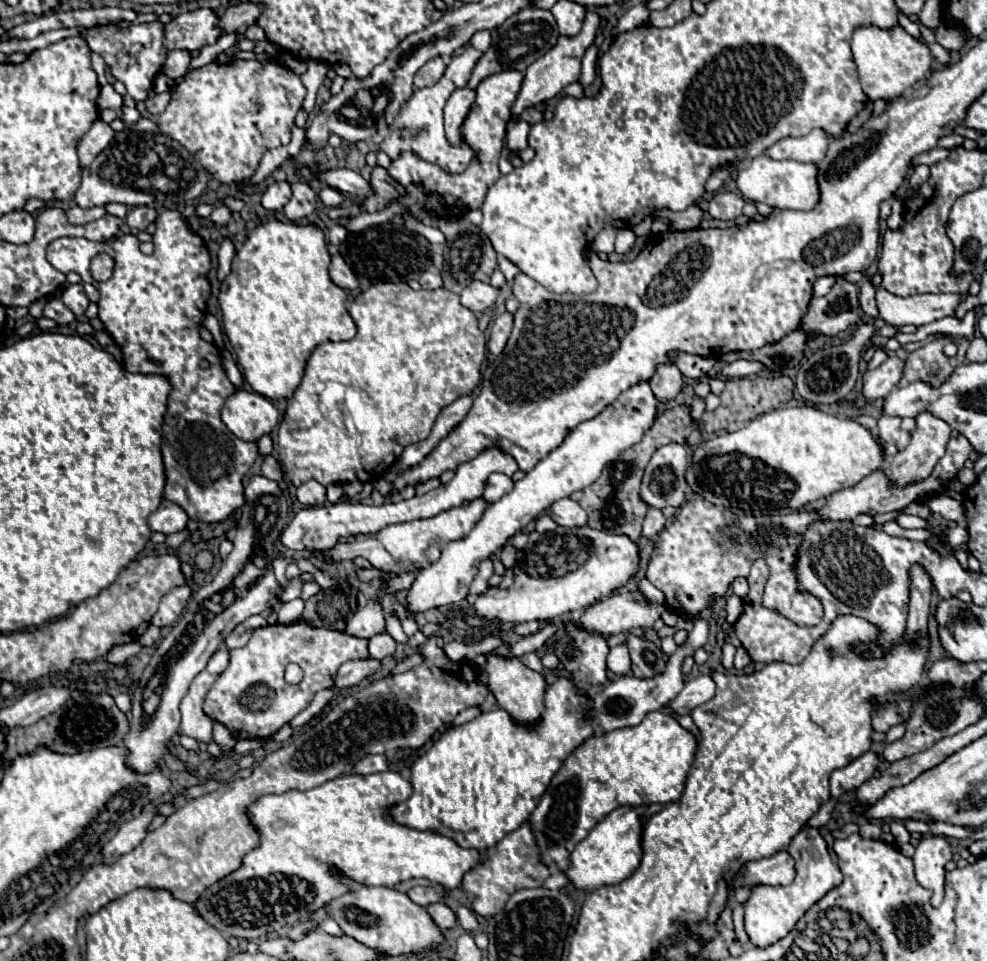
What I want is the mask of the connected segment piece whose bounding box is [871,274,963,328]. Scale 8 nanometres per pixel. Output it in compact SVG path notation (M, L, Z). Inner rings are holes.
M879 274L873 276L871 282L877 290L879 318L895 328L907 324L925 326L931 324L933 320L953 316L955 308L963 302L963 296L959 294L917 294L909 298L899 298L881 288Z

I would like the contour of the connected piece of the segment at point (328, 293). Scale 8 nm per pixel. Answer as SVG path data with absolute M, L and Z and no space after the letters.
M269 220L265 224L259 224L255 226L255 230L249 234L249 238L245 240L243 248L235 254L233 258L233 266L231 266L231 274L221 282L221 294L219 294L219 306L221 306L222 324L235 354L237 354L237 364L239 368L243 368L243 376L245 380L251 384L251 388L257 392L257 394L263 394L271 400L277 400L277 398L291 398L291 394L295 392L295 388L299 386L301 378L303 378L303 370L305 370L305 364L307 364L307 358L309 354L323 342L327 342L329 338L353 338L357 334L357 328L355 328L355 322L353 318L349 316L347 308L345 308L345 290L335 286L327 274L327 266L329 266L329 254L327 254L327 244L325 244L325 236L323 236L323 230L313 226L313 224L295 224L295 222L281 222L281 220Z

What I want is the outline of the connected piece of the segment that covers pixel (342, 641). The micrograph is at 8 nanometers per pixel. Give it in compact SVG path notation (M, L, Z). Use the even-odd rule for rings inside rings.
M305 620L255 628L251 640L243 648L229 650L229 666L207 692L203 712L211 720L225 724L233 738L269 738L305 710L319 690L333 686L335 674L343 662L369 658L367 644L369 640L349 636L345 632L309 628ZM289 662L299 664L305 672L303 682L297 686L283 680L283 672Z

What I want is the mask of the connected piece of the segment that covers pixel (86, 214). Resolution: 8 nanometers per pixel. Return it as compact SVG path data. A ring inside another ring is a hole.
M71 206L67 210L67 218L71 224L81 226L81 224L89 224L93 220L99 220L105 214L105 208L79 208L79 206Z

